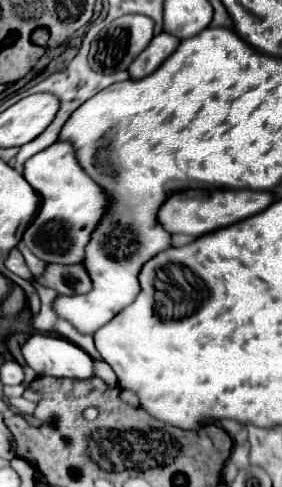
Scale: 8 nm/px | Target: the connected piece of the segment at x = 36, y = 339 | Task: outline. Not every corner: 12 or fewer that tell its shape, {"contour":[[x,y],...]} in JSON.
{"contour":[[32,334],[22,346],[38,376],[92,378],[92,358],[68,340]]}

